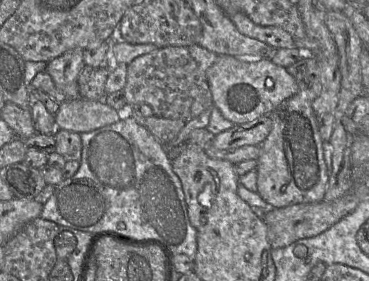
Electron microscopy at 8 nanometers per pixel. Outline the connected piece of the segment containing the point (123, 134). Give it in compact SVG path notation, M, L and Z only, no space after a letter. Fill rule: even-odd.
M131 117L80 135L82 153L79 169L72 177L54 185L51 196L43 204L41 218L89 233L112 230L137 239L156 238L165 242L172 254L185 254L194 259L197 230L189 220L185 193L172 168L168 146Z

